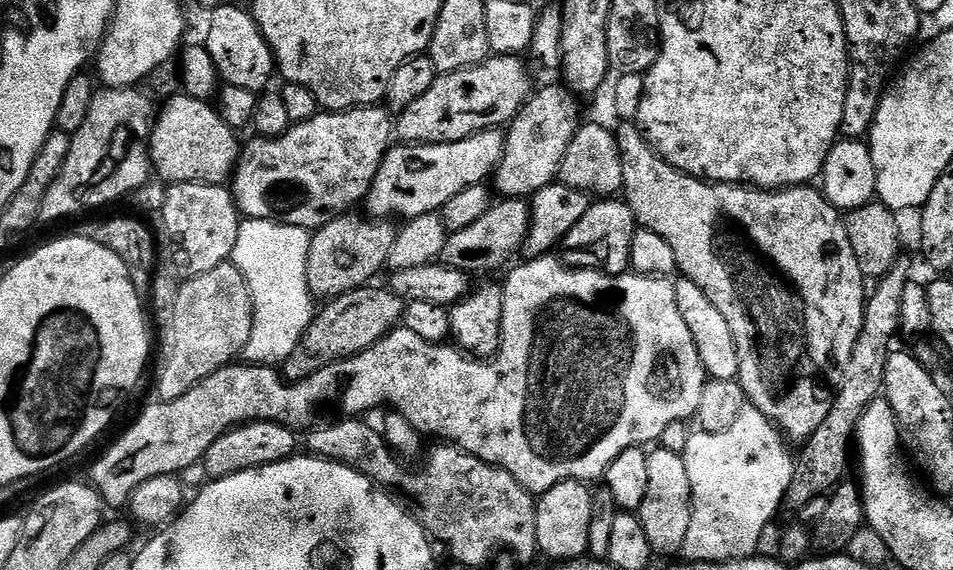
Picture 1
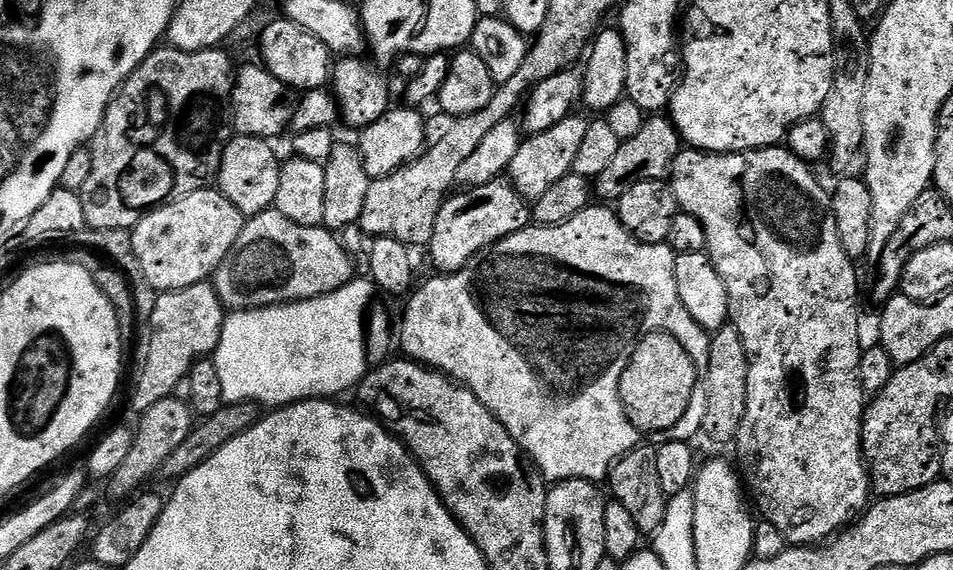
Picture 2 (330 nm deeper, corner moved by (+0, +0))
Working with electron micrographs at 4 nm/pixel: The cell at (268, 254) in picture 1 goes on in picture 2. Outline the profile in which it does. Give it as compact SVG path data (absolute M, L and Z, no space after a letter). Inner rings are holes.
M353 278L346 286L318 298L225 315L222 338L214 353L224 404L254 404L275 410L299 400L340 398L343 392L351 388L353 391L370 368L364 333L365 315L374 300L374 285L371 279L363 279Z

